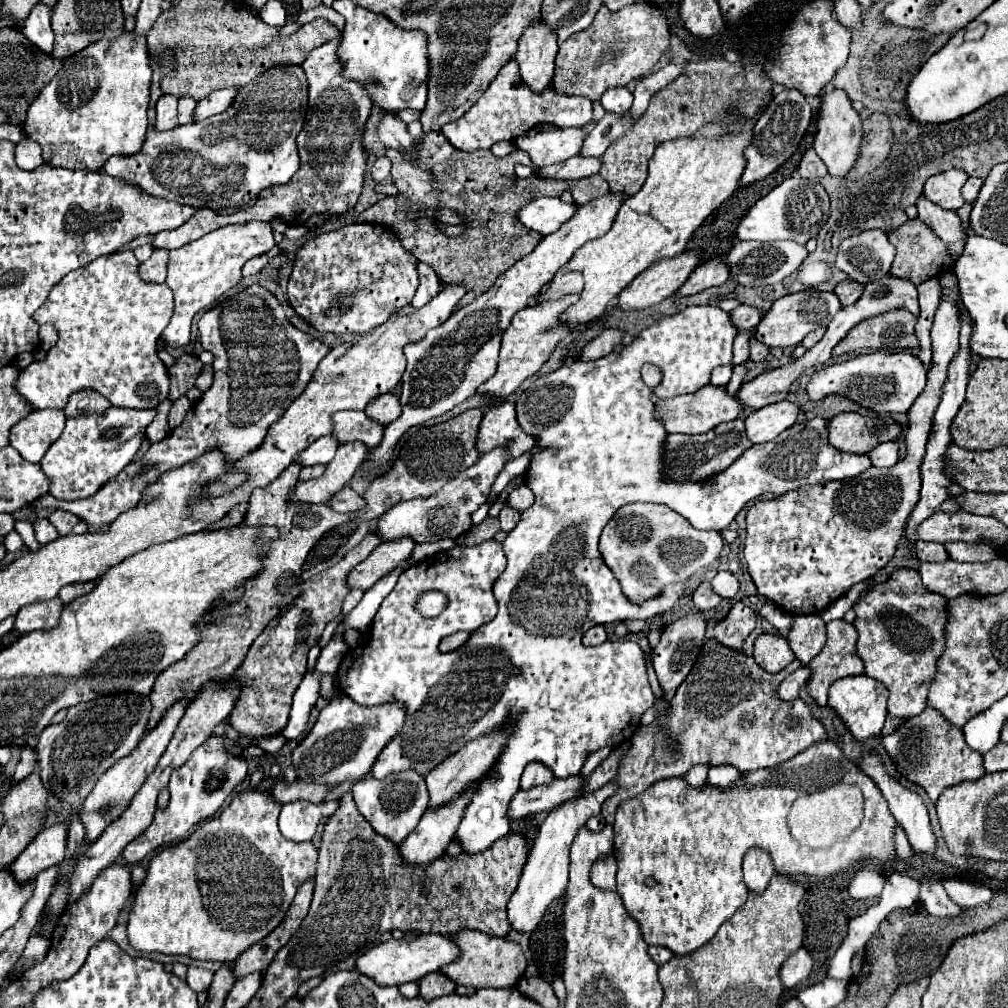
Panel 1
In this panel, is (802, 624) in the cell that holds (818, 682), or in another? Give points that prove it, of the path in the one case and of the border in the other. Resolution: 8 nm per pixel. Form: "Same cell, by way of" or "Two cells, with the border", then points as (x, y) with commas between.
Two cells, with the border (807, 666), (823, 650), (823, 647), (825, 646), (826, 623)

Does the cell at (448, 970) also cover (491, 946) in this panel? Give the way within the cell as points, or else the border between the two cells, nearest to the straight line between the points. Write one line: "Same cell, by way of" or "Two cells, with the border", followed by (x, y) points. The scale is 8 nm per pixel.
Same cell, by way of (450, 970), (465, 958)

